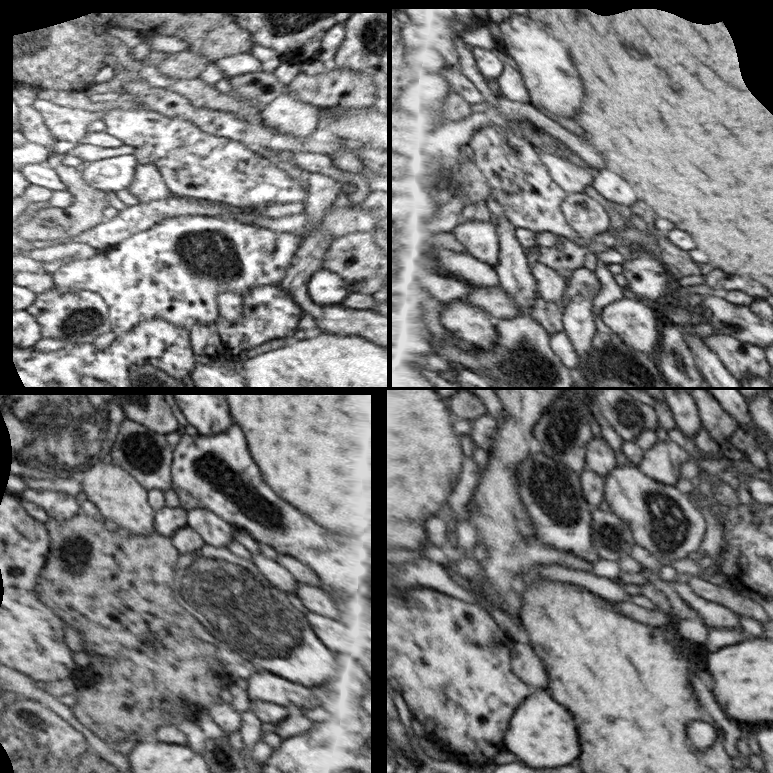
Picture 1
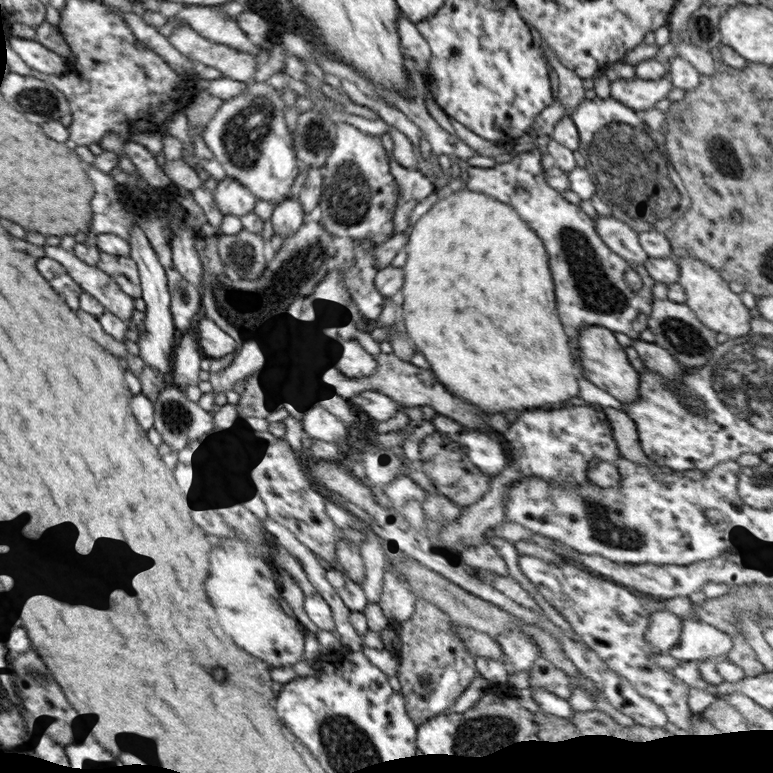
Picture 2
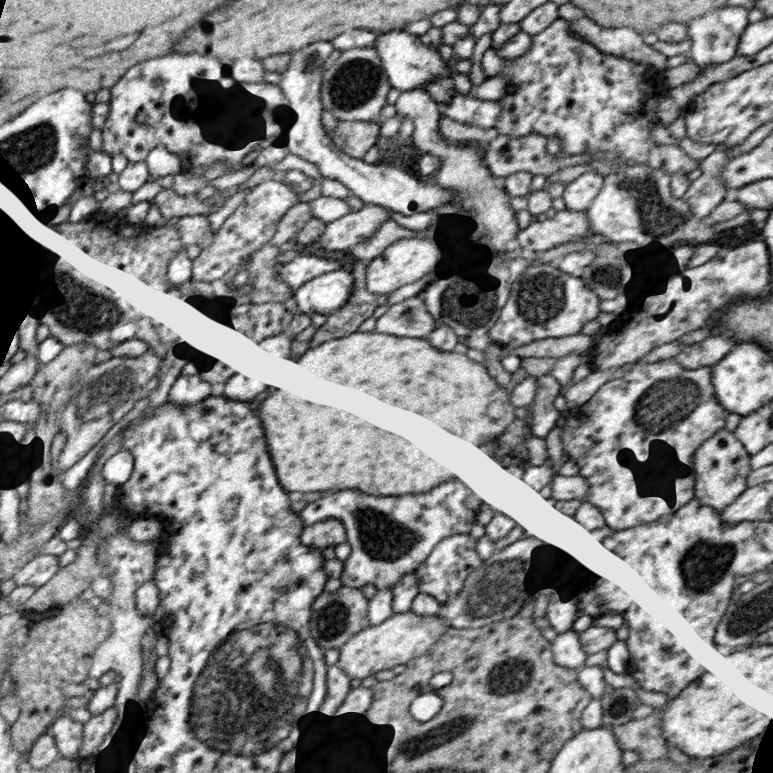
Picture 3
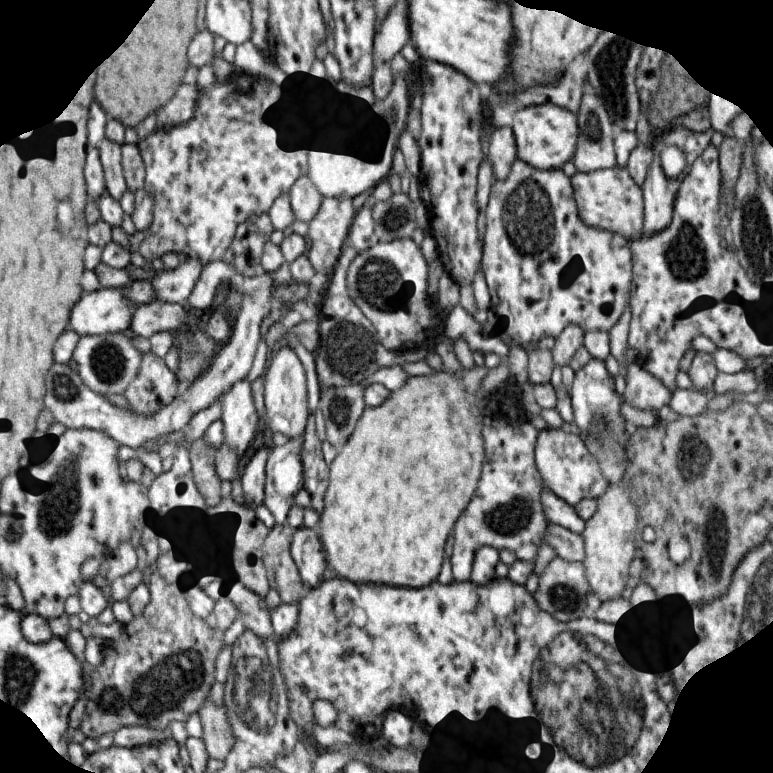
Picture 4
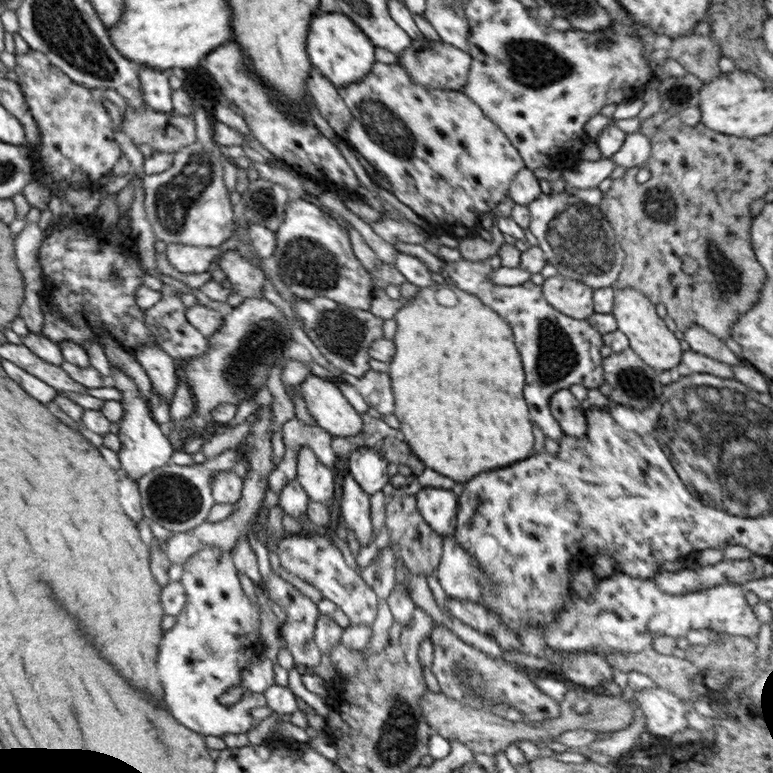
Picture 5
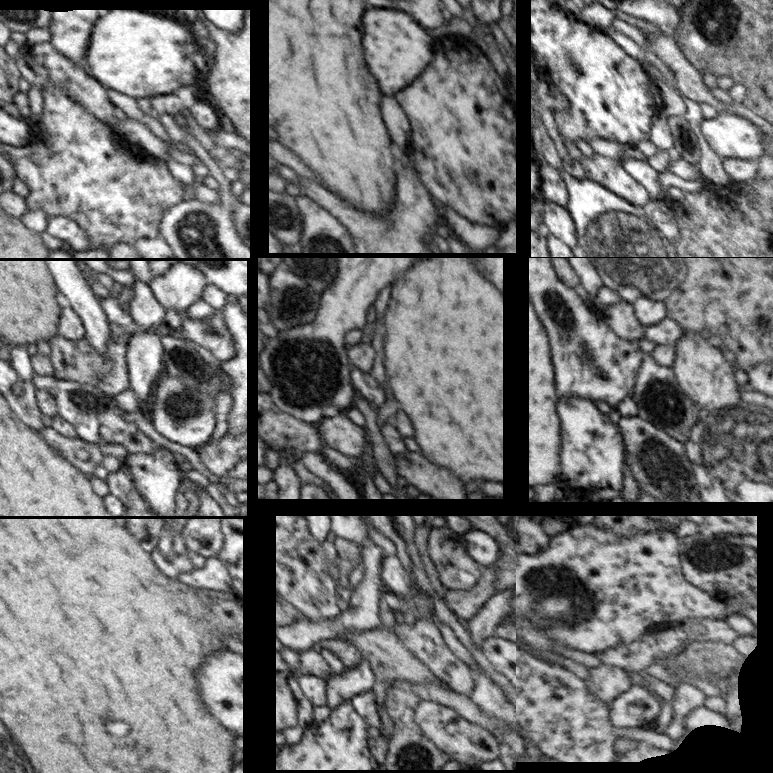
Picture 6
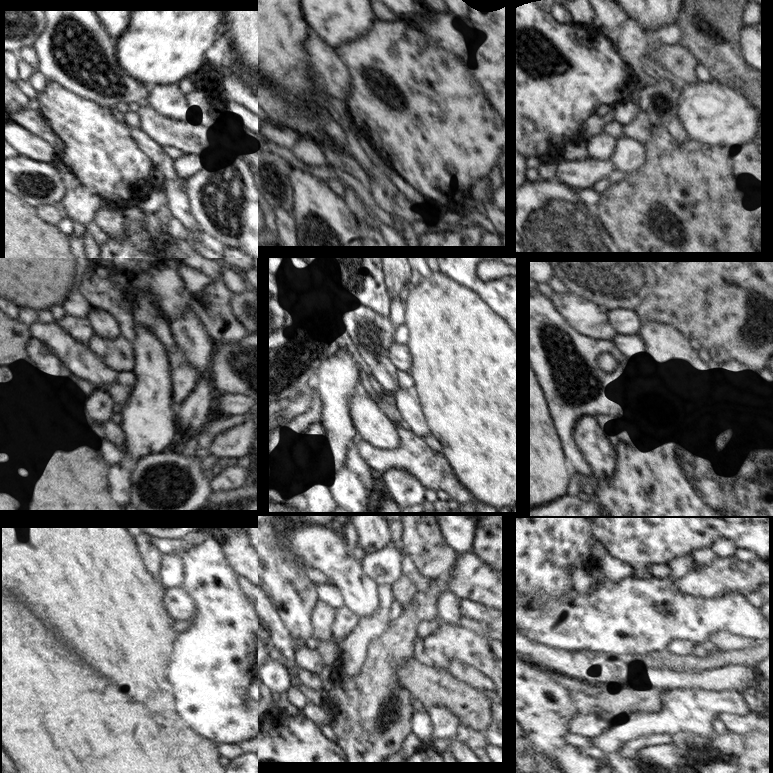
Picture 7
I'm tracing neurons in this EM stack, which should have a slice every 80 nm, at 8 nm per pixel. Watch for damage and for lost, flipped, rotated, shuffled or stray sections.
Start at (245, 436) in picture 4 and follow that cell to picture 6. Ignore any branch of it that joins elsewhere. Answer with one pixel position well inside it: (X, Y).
(347, 523)

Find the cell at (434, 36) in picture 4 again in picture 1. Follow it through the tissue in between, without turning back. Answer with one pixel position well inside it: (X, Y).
(757, 680)

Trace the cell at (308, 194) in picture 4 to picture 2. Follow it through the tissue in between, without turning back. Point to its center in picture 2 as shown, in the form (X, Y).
(234, 200)

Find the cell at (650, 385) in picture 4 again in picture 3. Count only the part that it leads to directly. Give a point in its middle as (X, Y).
(561, 614)

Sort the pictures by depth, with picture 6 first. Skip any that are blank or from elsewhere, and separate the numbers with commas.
6, 1, 2, 7, 5, 3, 4

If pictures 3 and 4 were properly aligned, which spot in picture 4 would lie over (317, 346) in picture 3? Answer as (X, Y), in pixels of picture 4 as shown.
(326, 513)

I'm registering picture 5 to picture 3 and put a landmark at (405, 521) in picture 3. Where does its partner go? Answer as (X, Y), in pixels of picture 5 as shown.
(537, 342)

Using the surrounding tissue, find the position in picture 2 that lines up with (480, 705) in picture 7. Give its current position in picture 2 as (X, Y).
(556, 641)

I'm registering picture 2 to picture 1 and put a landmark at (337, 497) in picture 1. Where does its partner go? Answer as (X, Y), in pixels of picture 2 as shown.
(499, 227)

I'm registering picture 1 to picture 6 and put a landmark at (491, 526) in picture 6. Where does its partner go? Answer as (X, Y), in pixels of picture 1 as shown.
(311, 314)

